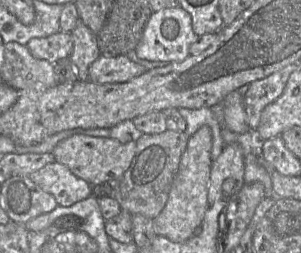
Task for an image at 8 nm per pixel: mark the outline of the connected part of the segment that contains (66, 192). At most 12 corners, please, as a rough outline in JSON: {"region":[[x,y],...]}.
{"region":[[56,161],[28,178],[62,207],[92,195],[92,186]]}

